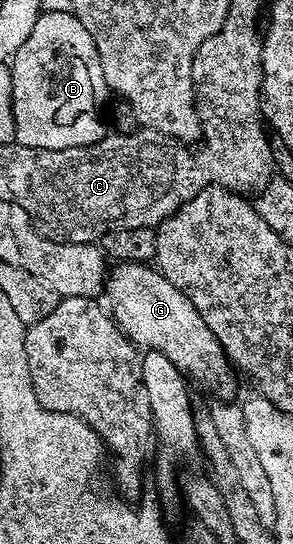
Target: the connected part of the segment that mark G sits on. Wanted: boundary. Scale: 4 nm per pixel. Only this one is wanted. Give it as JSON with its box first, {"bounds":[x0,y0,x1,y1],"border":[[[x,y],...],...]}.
{"bounds":[104,262,236,401],"border":[[[115,262],[106,276],[104,299],[118,328],[130,338],[130,342],[135,347],[164,353],[164,357],[168,357],[168,361],[172,361],[172,365],[176,365],[176,369],[180,369],[187,380],[194,382],[195,379],[204,390],[215,391],[219,400],[230,401],[235,398],[234,375],[236,376],[236,371],[229,356],[226,355],[220,341],[216,341],[212,329],[204,325],[204,317],[196,313],[196,305],[192,305],[192,301],[188,301],[188,297],[184,297],[184,293],[180,293],[180,289],[176,289],[172,281],[164,278],[157,266],[145,263]]]}

